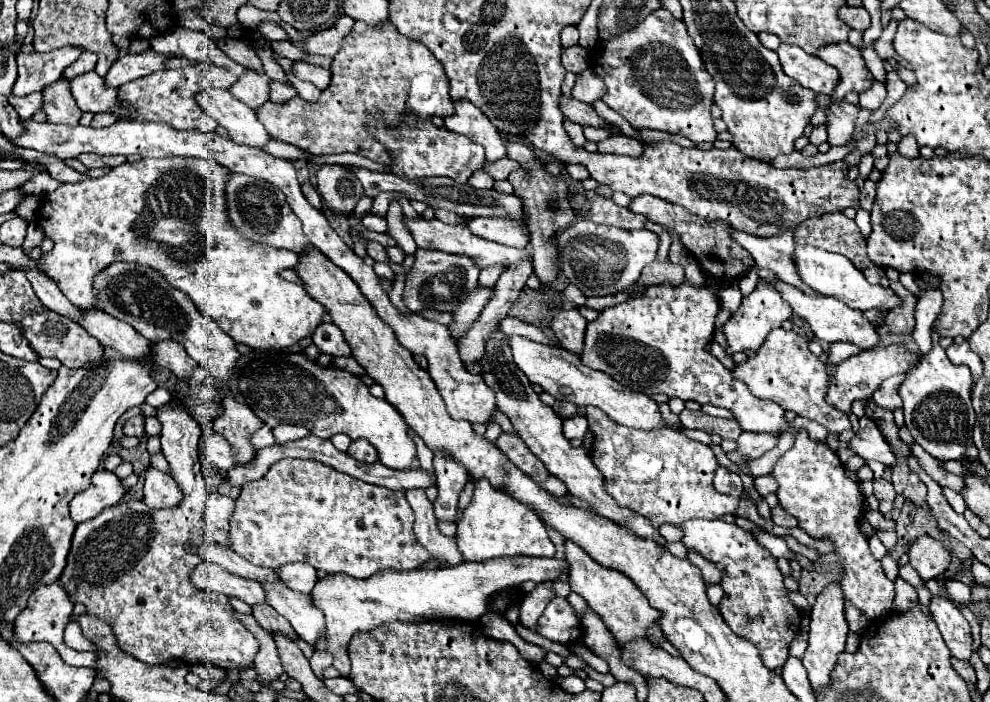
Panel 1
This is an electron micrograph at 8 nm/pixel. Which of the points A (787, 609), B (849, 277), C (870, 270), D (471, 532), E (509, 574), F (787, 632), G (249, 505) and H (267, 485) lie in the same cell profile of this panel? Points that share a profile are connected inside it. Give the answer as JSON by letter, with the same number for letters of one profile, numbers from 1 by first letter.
{"A":1,"B":2,"C":3,"D":4,"E":5,"F":1,"G":6,"H":6}

